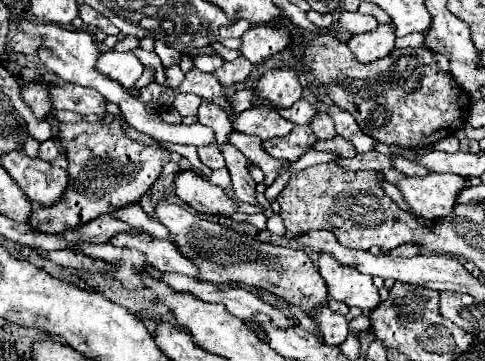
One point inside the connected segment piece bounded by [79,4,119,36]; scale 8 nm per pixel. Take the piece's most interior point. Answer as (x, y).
(91, 17)

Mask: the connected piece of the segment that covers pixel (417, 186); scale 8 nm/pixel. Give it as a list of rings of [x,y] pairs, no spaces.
[[[429,174],[425,178],[409,176],[399,182],[399,190],[415,214],[439,220],[453,212],[461,190],[469,188],[467,176],[457,174]]]

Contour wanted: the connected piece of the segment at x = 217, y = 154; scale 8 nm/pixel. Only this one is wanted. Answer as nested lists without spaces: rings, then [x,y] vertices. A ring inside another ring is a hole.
[[[203,146],[203,148],[197,148],[199,150],[199,158],[201,162],[211,168],[211,170],[219,170],[221,166],[225,166],[225,160],[221,156],[221,150],[217,146]]]

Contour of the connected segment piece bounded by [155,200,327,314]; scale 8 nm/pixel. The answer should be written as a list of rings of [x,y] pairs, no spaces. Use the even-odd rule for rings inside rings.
[[[161,200],[155,206],[155,218],[169,230],[169,242],[185,258],[193,260],[199,268],[199,276],[211,284],[243,284],[253,288],[263,288],[277,298],[299,306],[305,314],[315,312],[327,304],[327,286],[311,258],[303,250],[283,248],[267,242],[259,242],[247,234],[239,234],[217,222],[209,222],[193,214],[191,210]]]

